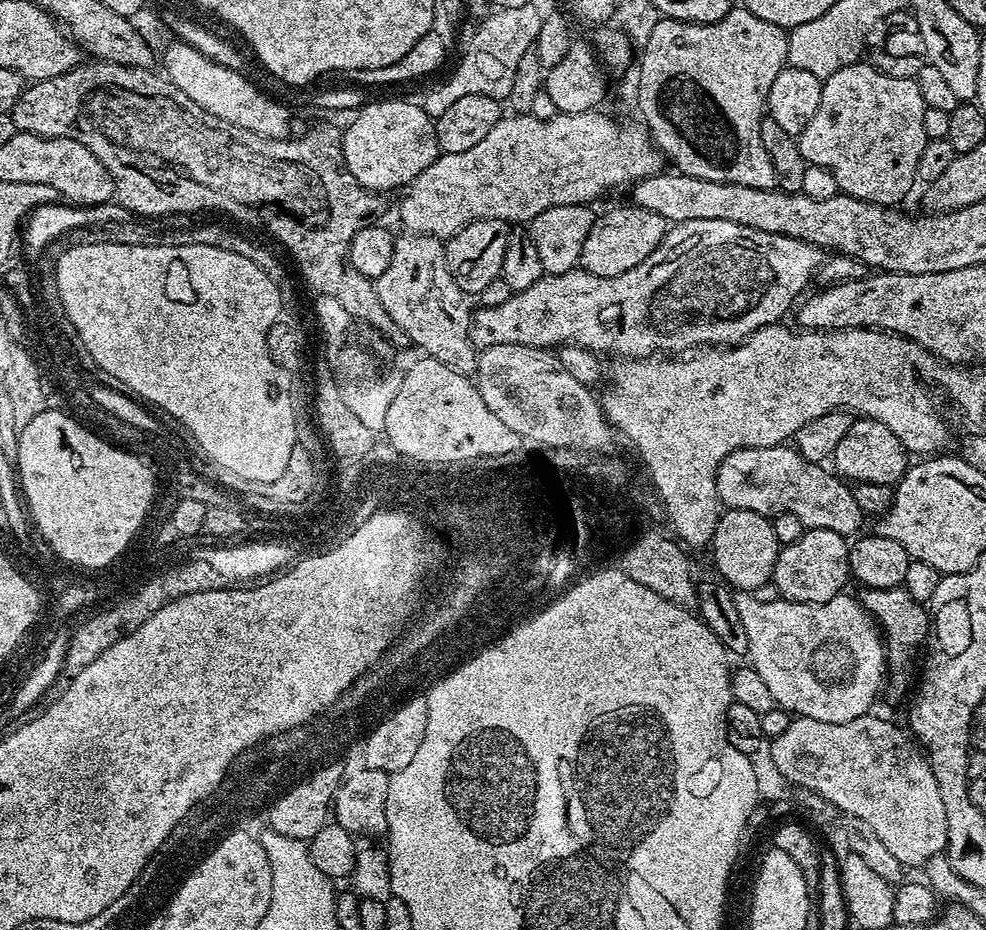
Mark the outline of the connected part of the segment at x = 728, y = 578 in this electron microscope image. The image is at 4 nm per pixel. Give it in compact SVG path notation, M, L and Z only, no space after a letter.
M729 508L720 513L720 521L712 535L710 553L723 583L733 590L752 593L758 586L771 581L774 562L781 547L778 538L774 538L769 517L753 510Z

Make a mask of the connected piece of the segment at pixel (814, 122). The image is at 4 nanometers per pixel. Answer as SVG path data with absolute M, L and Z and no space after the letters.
M870 62L851 64L823 77L818 110L814 110L814 118L806 122L806 130L798 137L800 154L807 165L828 170L843 195L871 204L899 205L899 200L911 190L912 183L917 183L918 158L929 140L926 130L922 130L924 110L922 94L913 77L894 78L878 71Z

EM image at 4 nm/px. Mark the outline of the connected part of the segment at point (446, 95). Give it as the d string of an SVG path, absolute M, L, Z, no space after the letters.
M530 2L526 6L502 8L493 13L493 16L483 17L485 20L481 22L480 29L469 38L460 56L460 65L453 70L452 77L425 94L422 107L428 116L441 116L453 102L458 102L458 98L466 98L466 94L507 97L510 85L514 83L514 70L518 61L522 54L533 51L542 12L535 8L535 3Z

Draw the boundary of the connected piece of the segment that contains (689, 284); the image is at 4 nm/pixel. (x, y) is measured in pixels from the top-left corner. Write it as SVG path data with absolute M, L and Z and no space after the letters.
M702 218L694 222L672 224L668 229L668 233L664 235L664 240L654 250L654 254L650 254L650 258L646 258L646 262L638 262L638 266L634 266L634 270L626 270L626 274L595 276L577 266L571 268L566 274L554 274L553 276L545 274L541 276L538 282L534 282L534 286L506 298L506 302L502 302L500 306L477 307L471 313L468 322L468 337L472 340L473 348L477 350L503 345L556 350L560 345L573 344L576 347L584 348L588 354L605 352L608 356L616 356L612 358L626 360L642 360L655 357L657 354L684 354L689 350L703 349L705 346L731 346L747 341L748 336L757 332L759 328L781 323L785 319L783 316L788 311L790 311L789 313L793 311L794 305L801 299L800 291L807 286L811 276L813 279L825 258L825 253L821 249L815 248L813 244L807 244L798 238L790 238L786 234L770 234L766 230L754 230L750 226L738 226L738 222L722 222L714 218Z

